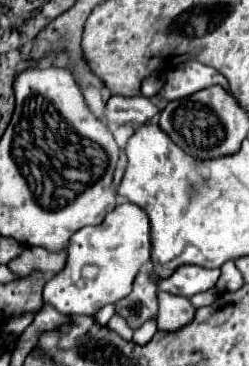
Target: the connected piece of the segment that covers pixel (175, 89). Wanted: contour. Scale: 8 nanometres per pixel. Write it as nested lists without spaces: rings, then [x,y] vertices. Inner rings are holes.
[[[189,60],[179,64],[177,68],[173,68],[167,74],[167,82],[161,88],[159,96],[167,102],[177,100],[177,98],[185,98],[191,96],[207,86],[227,86],[227,80],[223,78],[223,74],[219,74],[217,70],[213,70],[211,66],[205,66],[201,62]]]

